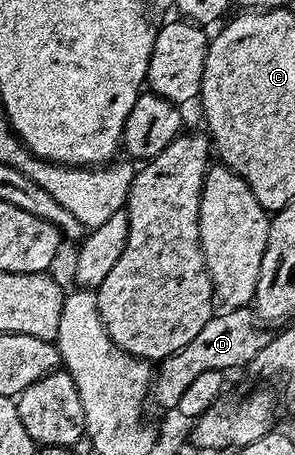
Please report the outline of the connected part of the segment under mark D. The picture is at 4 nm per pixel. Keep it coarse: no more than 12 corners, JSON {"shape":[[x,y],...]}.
{"shape":[[250,308],[216,312],[158,362],[153,401],[174,410],[201,371],[250,366],[269,340]]}

